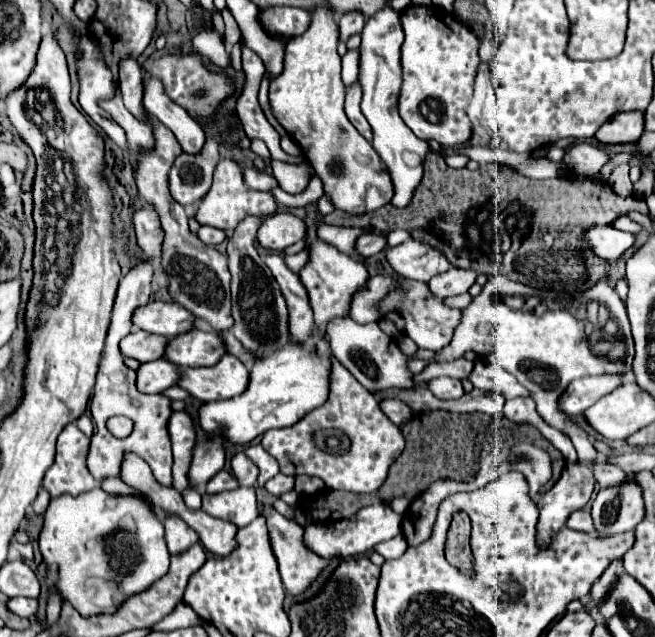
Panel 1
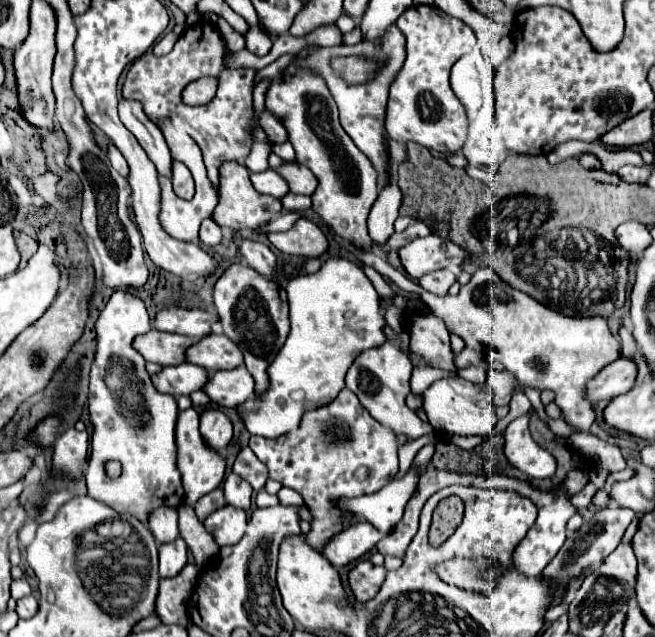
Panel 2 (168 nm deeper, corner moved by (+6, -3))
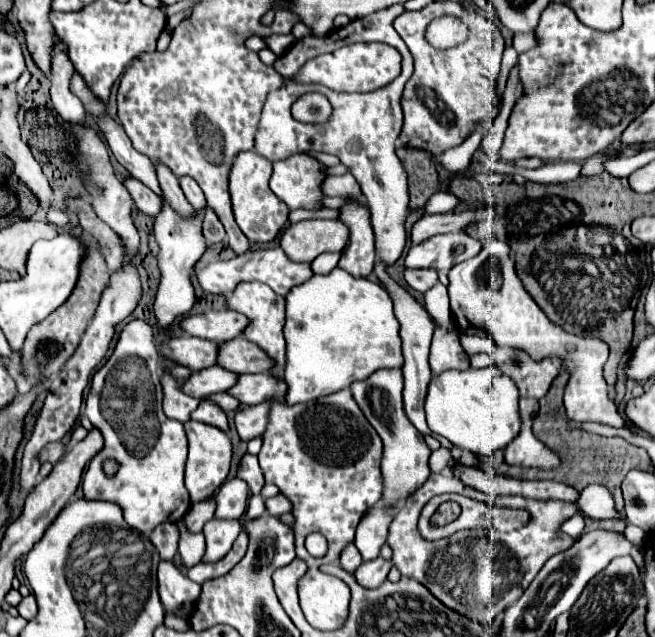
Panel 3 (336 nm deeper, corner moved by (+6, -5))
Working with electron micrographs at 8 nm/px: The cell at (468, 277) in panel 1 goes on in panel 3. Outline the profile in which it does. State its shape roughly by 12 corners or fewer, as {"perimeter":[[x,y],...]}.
{"perimeter":[[405,269],[405,281],[425,293],[439,283],[435,269]]}

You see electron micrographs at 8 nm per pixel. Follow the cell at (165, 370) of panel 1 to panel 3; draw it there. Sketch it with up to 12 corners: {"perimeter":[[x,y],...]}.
{"perimeter":[[213,367],[191,373],[181,391],[203,399],[235,385],[235,373]]}

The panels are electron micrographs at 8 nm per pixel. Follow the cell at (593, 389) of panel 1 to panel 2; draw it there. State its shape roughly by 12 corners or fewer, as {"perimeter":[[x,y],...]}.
{"perimeter":[[631,357],[609,363],[589,385],[593,403],[609,401],[635,385]]}

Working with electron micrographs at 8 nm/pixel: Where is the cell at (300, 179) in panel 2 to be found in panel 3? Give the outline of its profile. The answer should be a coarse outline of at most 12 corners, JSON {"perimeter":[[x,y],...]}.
{"perimeter":[[351,173],[325,177],[321,191],[327,197],[359,197],[359,183]]}

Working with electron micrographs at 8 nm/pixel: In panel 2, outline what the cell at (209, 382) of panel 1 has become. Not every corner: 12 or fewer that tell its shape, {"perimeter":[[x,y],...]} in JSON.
{"perimeter":[[247,367],[217,371],[203,391],[221,407],[245,403],[255,389]]}

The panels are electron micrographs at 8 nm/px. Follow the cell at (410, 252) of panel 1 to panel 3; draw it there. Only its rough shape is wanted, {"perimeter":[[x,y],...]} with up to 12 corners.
{"perimeter":[[467,233],[433,235],[413,245],[407,269],[453,265],[483,249]]}

